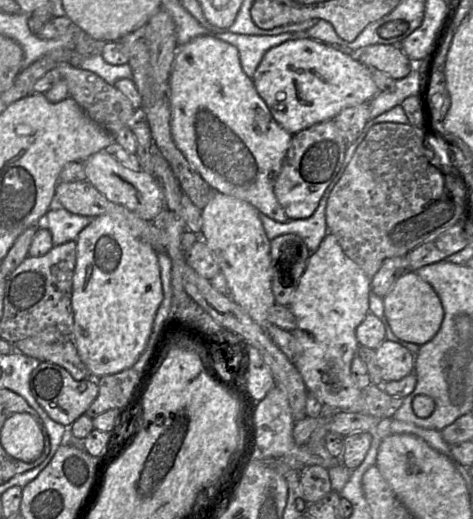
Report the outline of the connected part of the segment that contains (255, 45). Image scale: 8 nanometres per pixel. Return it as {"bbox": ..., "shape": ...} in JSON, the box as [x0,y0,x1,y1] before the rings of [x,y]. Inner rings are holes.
{"bbox":[213,31,308,78],"shape":[[[227,31],[215,32],[213,37],[235,46],[244,73],[252,78],[265,53],[289,40],[308,38],[306,31],[283,33],[275,36],[235,34]]]}

